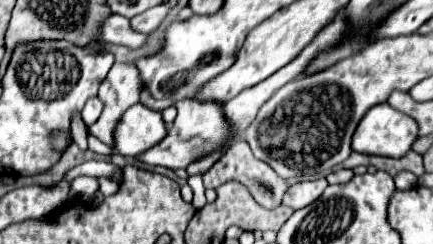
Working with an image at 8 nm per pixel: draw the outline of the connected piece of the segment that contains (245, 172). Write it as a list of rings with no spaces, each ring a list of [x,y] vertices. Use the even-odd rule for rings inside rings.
[[[243,139],[235,141],[235,143],[227,149],[225,157],[221,157],[221,161],[217,161],[217,165],[213,165],[213,169],[209,169],[209,173],[205,173],[205,177],[203,177],[205,189],[217,189],[219,185],[223,185],[223,183],[227,183],[227,181],[239,181],[241,185],[245,185],[245,187],[249,189],[249,193],[253,195],[253,199],[255,199],[259,205],[263,205],[265,209],[275,209],[275,207],[279,207],[279,205],[281,205],[281,199],[283,199],[283,195],[285,195],[285,191],[289,189],[289,181],[283,179],[283,177],[279,177],[267,163],[255,159],[253,153],[251,153],[251,149],[249,149],[249,145],[245,145]]]

